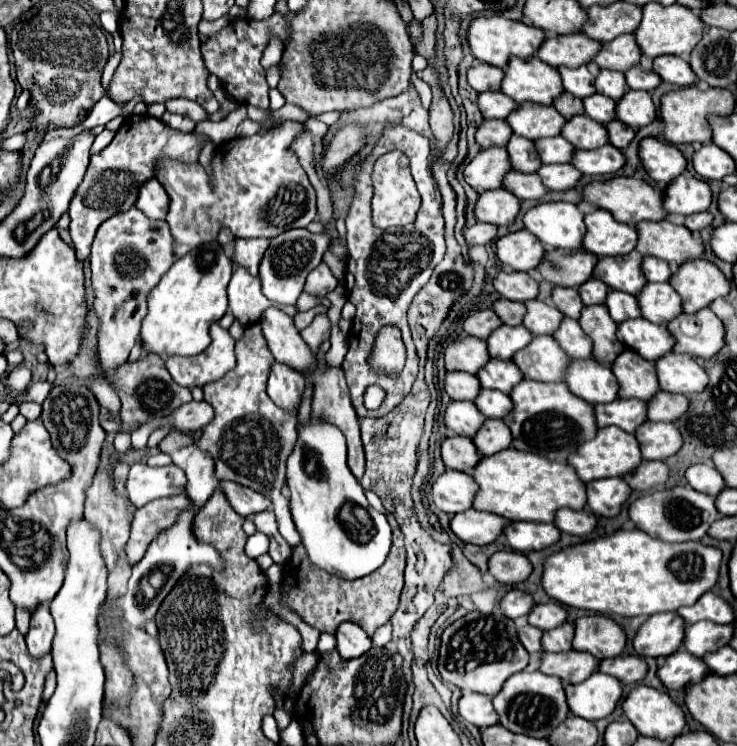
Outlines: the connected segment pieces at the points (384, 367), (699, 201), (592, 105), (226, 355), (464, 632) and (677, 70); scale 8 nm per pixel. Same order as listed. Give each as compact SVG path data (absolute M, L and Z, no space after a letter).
M385 326L376 337L375 345L368 360L372 370L384 376L394 376L404 368L404 342L400 342L400 330Z
M678 176L668 184L662 206L668 214L688 216L704 212L710 206L710 202L712 202L712 192L704 180Z
M592 94L592 96L584 98L586 116L590 116L592 120L596 120L596 122L600 122L600 124L606 124L606 122L610 122L612 118L616 118L614 108L616 108L616 102L614 102L612 98L608 98L608 96Z
M218 324L212 326L212 344L208 350L196 354L196 356L170 356L166 358L166 368L176 380L176 384L194 388L204 386L208 382L214 382L222 378L232 366L236 364L234 358L234 340L228 334L228 330L220 328Z
M478 610L454 620L440 636L438 672L444 682L458 686L460 690L472 690L486 696L494 696L502 684L528 664L528 652L516 636L514 622L500 610L492 614L480 614Z
M658 56L654 58L654 72L670 84L690 86L696 80L696 74L688 66L688 62L680 56Z

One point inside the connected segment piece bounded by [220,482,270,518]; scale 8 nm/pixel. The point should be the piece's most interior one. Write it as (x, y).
(246, 502)

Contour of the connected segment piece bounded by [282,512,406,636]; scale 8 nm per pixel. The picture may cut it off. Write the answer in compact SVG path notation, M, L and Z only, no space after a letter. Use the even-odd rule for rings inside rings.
M386 512L386 518L388 518L388 524L392 528L390 554L388 554L386 562L380 566L380 570L376 570L360 580L354 580L354 582L344 582L336 576L326 574L324 570L318 570L316 566L310 564L304 546L294 546L292 556L284 564L282 586L286 588L286 594L282 598L282 604L292 608L306 624L310 624L312 628L316 628L320 632L334 634L342 622L354 622L360 628L364 628L366 634L372 636L374 630L384 626L390 620L390 616L396 612L398 600L400 600L400 590L404 584L406 554L404 554L402 532L400 532L398 522L394 520L394 516L390 512ZM310 574L316 576L318 586L306 586L306 580L310 578Z

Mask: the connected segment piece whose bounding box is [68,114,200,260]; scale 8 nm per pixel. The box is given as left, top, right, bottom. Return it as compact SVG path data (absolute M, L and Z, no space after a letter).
M148 114L128 116L120 126L120 130L116 132L114 140L100 154L94 154L90 158L86 176L70 202L68 230L70 230L78 258L86 260L90 256L94 234L106 218L134 206L140 184L152 178L152 168L156 168L162 156L168 156L180 162L194 162L198 160L198 152L200 152L200 138L196 138L194 134L184 134L180 130L174 130L162 120Z

